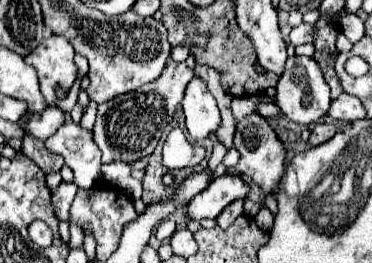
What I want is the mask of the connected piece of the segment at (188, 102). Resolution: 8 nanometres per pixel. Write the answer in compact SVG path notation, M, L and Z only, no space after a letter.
M193 78L189 82L181 106L187 120L187 130L193 140L205 140L217 132L221 114L215 98L209 94L207 84L201 78Z

